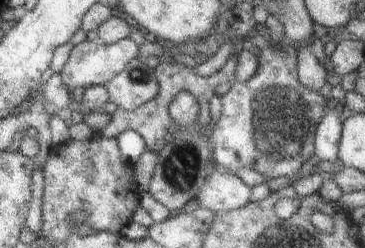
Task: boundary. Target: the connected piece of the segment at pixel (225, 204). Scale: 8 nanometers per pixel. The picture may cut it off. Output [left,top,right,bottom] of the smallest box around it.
[195,171,251,213]

